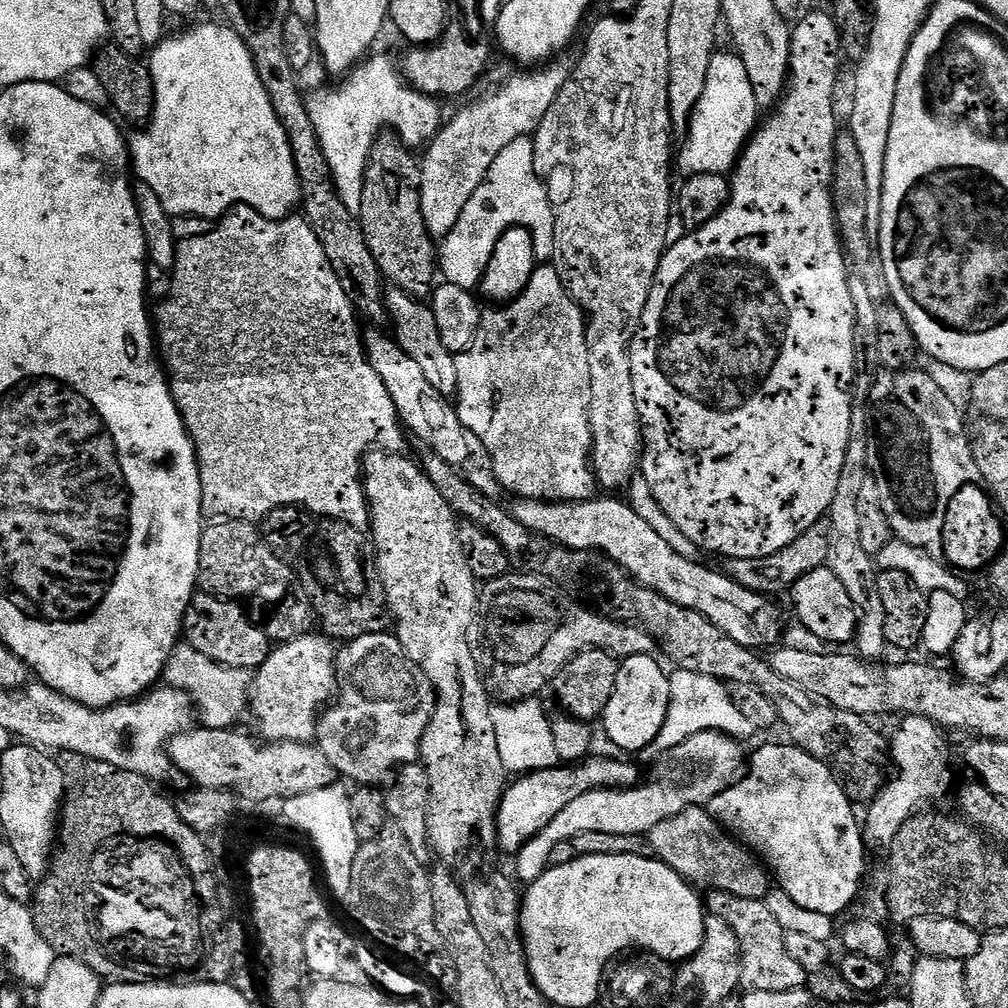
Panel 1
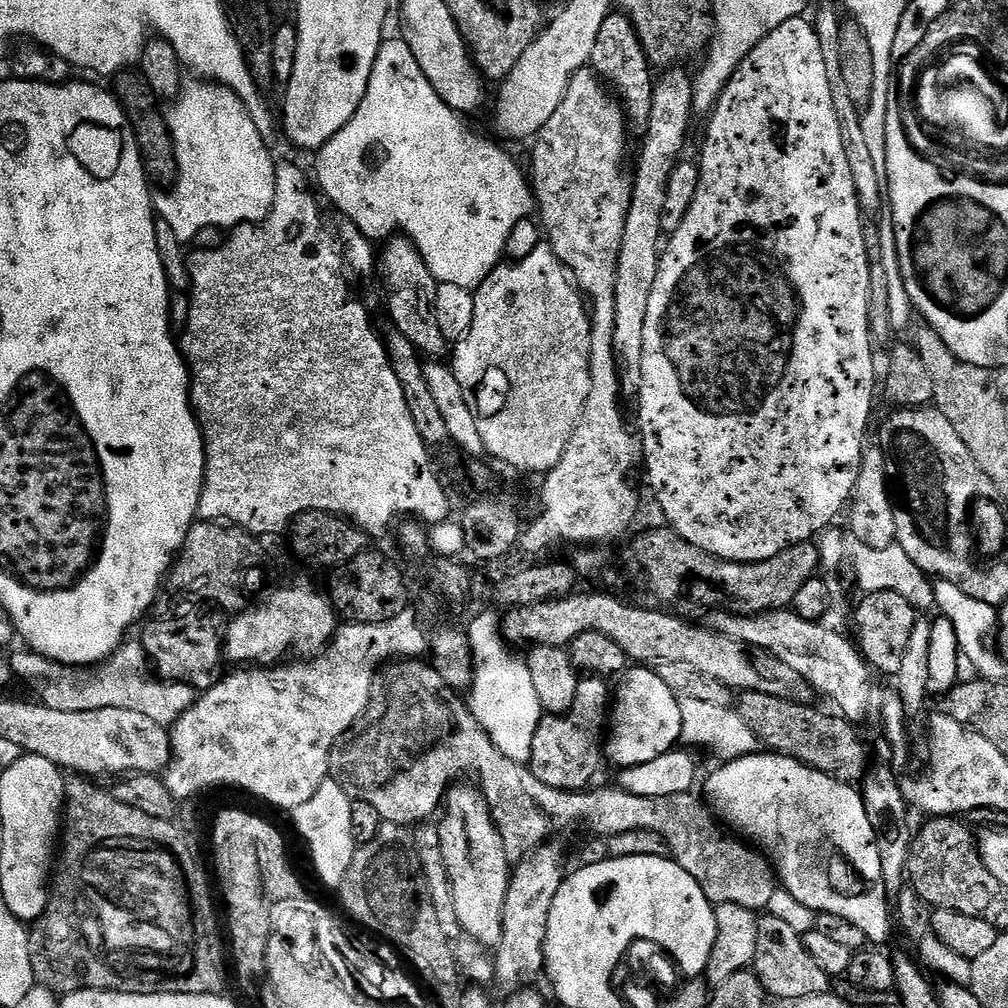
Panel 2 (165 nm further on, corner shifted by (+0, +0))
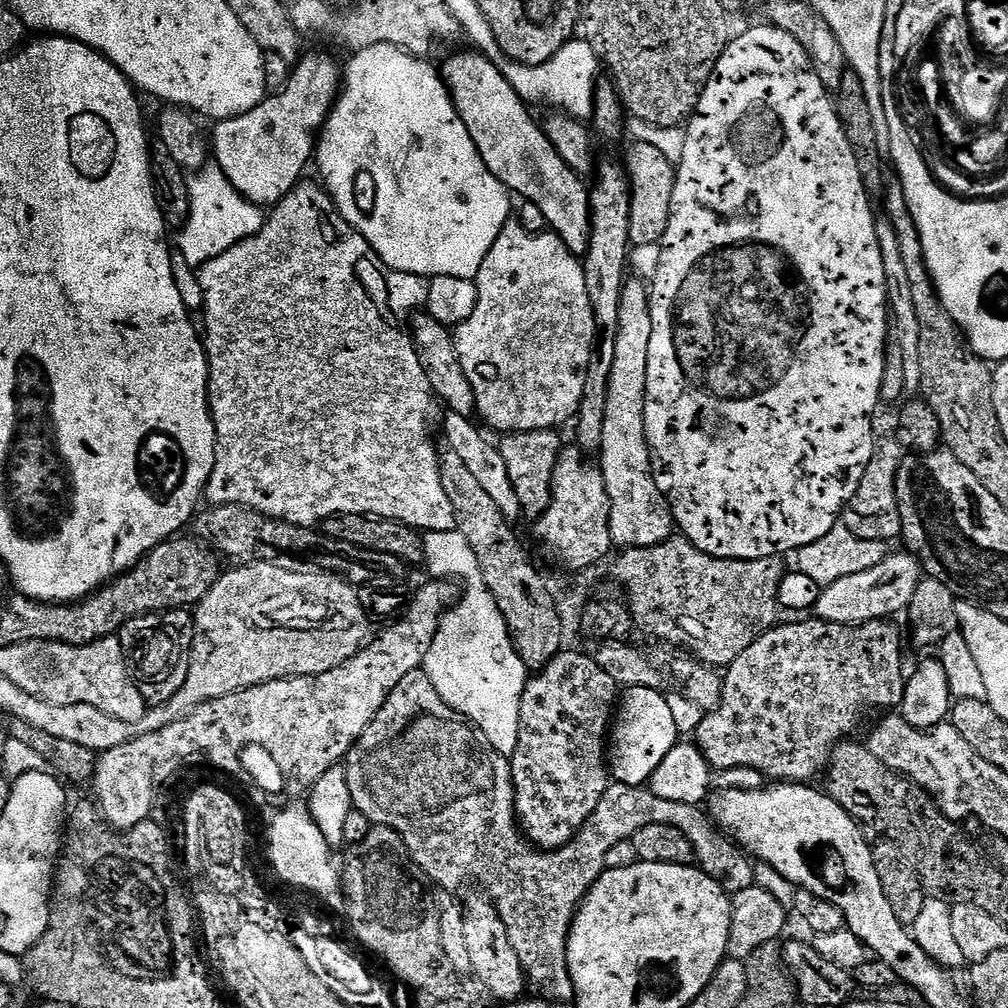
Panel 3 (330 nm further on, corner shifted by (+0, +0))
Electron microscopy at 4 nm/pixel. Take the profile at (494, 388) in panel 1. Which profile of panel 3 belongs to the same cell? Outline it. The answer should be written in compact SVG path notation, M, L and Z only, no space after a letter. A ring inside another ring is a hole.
M509 222L498 234L494 246L490 246L490 254L486 254L486 262L476 275L476 289L478 290L478 306L474 306L474 314L466 318L456 329L456 349L458 358L462 362L462 370L466 370L466 378L470 386L474 386L474 398L476 399L476 412L479 419L497 428L497 433L533 432L534 430L559 429L559 424L564 424L575 417L576 411L582 402L582 390L586 386L586 370L590 366L590 350L594 346L594 310L590 306L590 294L586 294L586 274L583 263L571 252L565 244L556 236L555 232L545 230L540 233L528 233L519 222Z

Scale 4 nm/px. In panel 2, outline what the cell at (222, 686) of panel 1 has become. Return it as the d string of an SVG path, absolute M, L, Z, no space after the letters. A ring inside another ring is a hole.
M139 639L131 640L121 644L120 649L102 663L86 668L59 664L37 652L23 650L11 657L12 675L17 681L29 684L31 695L38 698L39 703L50 706L50 710L134 710L137 714L146 714L146 718L154 718L154 722L172 726L197 701L197 689L174 680L161 680L150 667L143 643Z

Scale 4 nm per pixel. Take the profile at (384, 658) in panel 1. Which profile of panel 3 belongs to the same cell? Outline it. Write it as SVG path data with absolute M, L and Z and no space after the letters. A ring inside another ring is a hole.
M423 670L406 674L406 678L390 690L374 722L349 750L343 770L348 778L353 809L366 814L373 825L393 828L406 842L408 853L416 865L437 889L444 888L440 890L456 894L467 880L477 880L485 888L481 889L506 922L525 977L536 983L540 991L537 993L543 999L557 1005L576 999L575 984L568 968L568 935L576 912L594 882L598 882L605 872L606 854L618 846L618 842L631 840L638 830L642 830L642 826L665 824L682 830L694 846L700 871L722 884L725 892L731 894L746 890L756 883L755 867L748 853L716 827L701 805L669 802L667 798L658 798L658 794L654 794L648 786L636 788L613 783L606 790L602 802L598 802L596 813L582 826L579 836L561 848L541 850L533 846L518 823L516 787L512 781L509 757L498 754L498 750L490 746L490 738L482 734L474 721L467 720L442 702L442 694L434 690L434 682L430 682Z

